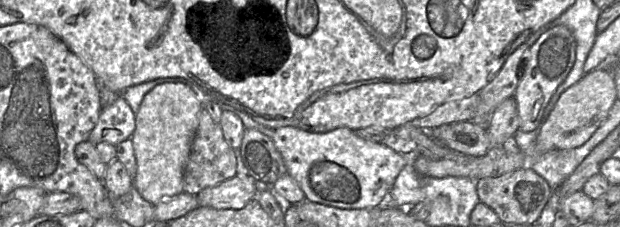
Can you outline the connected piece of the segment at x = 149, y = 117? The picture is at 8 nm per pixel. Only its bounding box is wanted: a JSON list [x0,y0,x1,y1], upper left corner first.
[131,82,202,205]

